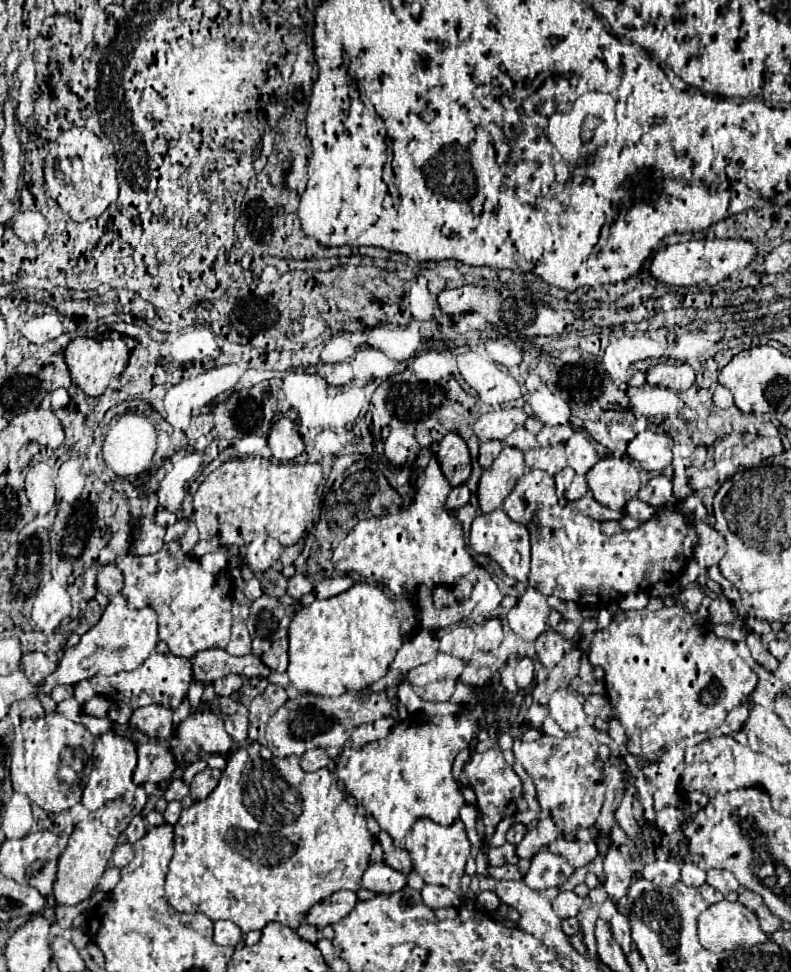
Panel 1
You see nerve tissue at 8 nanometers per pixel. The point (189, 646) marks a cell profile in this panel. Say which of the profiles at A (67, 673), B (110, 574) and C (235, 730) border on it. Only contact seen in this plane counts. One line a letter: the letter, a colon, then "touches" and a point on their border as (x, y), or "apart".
A: touches (143, 607)
B: touches (121, 574)
C: apart

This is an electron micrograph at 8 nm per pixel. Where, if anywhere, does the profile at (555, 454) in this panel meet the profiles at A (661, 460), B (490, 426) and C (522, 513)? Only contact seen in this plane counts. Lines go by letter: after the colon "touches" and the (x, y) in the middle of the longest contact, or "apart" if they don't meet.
A: apart
B: apart
C: touches (541, 469)

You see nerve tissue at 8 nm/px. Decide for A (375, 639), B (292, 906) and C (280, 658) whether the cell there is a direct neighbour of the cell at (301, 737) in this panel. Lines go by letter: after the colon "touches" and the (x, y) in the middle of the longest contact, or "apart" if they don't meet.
A: touches (329, 696)
B: touches (275, 755)
C: apart

